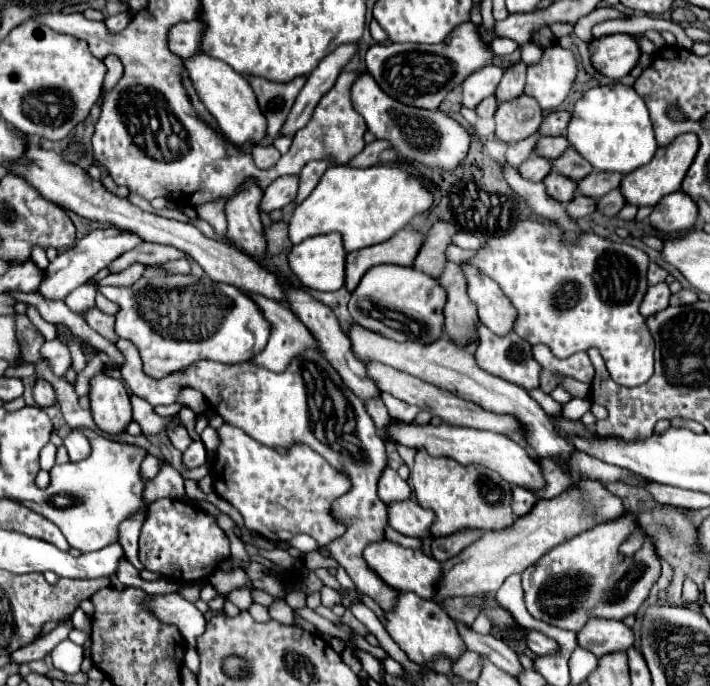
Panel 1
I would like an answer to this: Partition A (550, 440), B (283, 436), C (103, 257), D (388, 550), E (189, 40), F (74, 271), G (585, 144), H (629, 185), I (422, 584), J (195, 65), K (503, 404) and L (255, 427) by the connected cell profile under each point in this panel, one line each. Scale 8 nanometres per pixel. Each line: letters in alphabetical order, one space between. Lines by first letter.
A K
B L
C F
D I
E
G
H
J

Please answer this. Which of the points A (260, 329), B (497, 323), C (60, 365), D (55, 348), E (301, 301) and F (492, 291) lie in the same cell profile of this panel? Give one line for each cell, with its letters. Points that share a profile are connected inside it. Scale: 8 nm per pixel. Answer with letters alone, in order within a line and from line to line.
A
B F
C D
E

